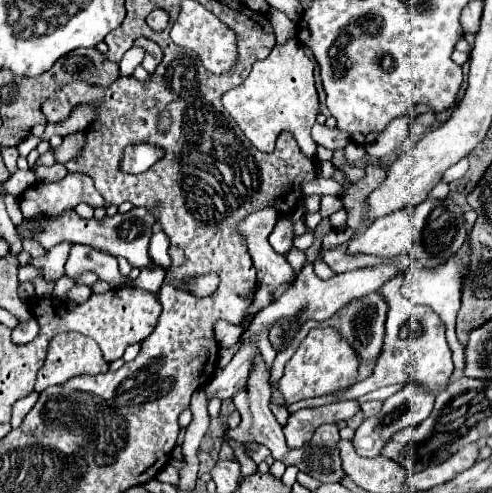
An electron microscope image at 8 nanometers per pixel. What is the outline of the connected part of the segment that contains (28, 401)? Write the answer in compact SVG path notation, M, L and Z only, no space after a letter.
M33 390L31 394L27 394L27 396L21 398L19 402L15 402L15 406L13 406L13 416L11 416L11 426L13 426L13 428L17 428L17 426L21 424L21 420L25 418L25 414L35 406L37 398L39 398L39 394Z

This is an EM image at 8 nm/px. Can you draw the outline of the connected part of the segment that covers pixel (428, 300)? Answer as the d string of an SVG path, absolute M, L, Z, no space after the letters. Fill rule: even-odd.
M461 256L459 260L449 260L447 264L443 264L441 268L409 268L405 272L405 282L403 282L403 294L415 302L421 302L421 304L429 304L443 320L445 328L447 328L447 342L449 342L449 348L453 352L453 362L455 362L455 368L457 372L463 370L463 346L459 344L457 340L457 334L455 334L455 316L457 316L457 310L459 310L459 300L461 300L461 272L465 272L465 266L467 266L469 260L465 260L465 256Z

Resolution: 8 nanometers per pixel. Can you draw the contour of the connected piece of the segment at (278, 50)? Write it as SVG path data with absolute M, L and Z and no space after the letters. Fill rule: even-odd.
M293 36L285 44L275 46L265 60L255 62L251 74L247 76L247 80L241 86L223 94L225 110L235 118L235 122L239 124L239 128L245 132L245 136L251 140L251 144L255 148L259 148L261 152L273 152L277 136L281 132L291 132L295 136L299 148L303 152L307 152L307 156L315 156L317 144L311 138L311 128L315 126L315 118L319 114L319 94L317 94L317 88L315 88L313 70L315 70L315 64L313 64L307 48Z

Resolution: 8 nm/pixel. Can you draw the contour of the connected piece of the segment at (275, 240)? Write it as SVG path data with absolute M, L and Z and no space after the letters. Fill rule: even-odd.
M280 217L276 223L272 233L269 235L269 243L274 250L284 256L292 247L294 236L293 236L293 225L289 218Z

